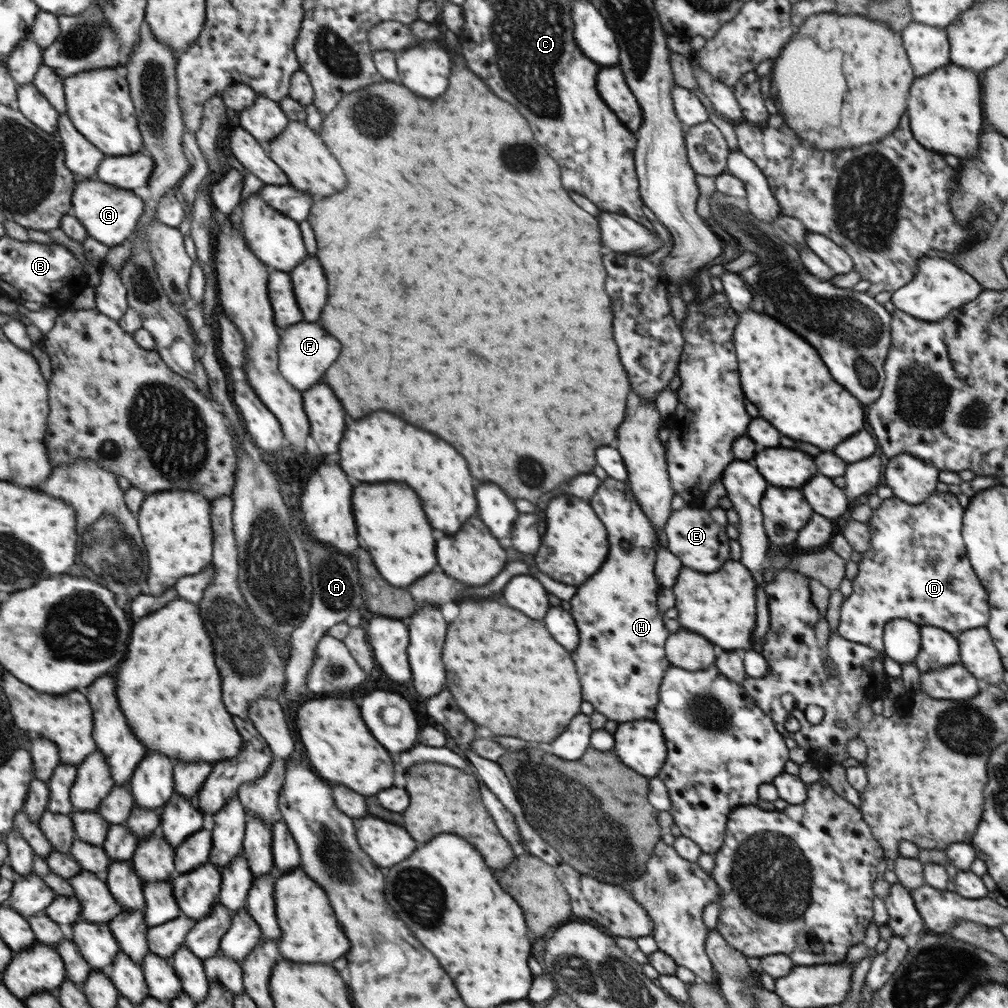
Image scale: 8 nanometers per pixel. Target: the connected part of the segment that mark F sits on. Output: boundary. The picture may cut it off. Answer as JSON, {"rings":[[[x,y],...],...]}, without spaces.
{"rings":[[[312,322],[296,324],[296,328],[282,329],[281,333],[283,335],[283,342],[280,345],[281,371],[302,392],[322,382],[322,378],[328,374],[330,366],[340,358],[342,348],[344,348],[336,336],[330,336],[326,328],[322,328],[320,324],[312,324]]]}

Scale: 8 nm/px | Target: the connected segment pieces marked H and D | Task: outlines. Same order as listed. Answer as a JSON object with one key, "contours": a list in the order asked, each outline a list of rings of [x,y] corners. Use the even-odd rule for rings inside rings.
{"contours":[[[[607,477],[599,484],[594,496],[588,501],[592,504],[594,512],[598,514],[598,518],[606,526],[608,530],[608,542],[610,542],[610,552],[608,552],[608,558],[606,562],[602,564],[602,568],[590,578],[586,580],[584,584],[577,587],[576,594],[572,597],[571,601],[571,615],[574,617],[576,624],[579,627],[581,634],[581,642],[579,643],[578,652],[572,652],[572,656],[576,656],[576,668],[580,668],[580,680],[584,682],[584,700],[588,700],[594,707],[595,711],[601,712],[607,719],[615,720],[619,723],[627,723],[635,721],[636,719],[653,719],[655,718],[655,710],[659,699],[659,688],[665,673],[665,670],[671,666],[671,661],[667,659],[666,642],[669,638],[668,630],[664,628],[664,622],[662,622],[662,616],[658,614],[658,606],[656,606],[656,598],[658,598],[658,582],[656,582],[656,576],[654,576],[656,555],[655,548],[660,545],[658,536],[652,526],[652,523],[648,520],[648,517],[644,514],[644,511],[640,508],[639,501],[636,499],[636,494],[633,492],[631,485],[628,482],[619,481],[612,477]],[[622,544],[628,544],[628,550],[622,548]]],[[[936,492],[935,495],[931,495],[920,504],[908,504],[907,501],[900,500],[895,496],[884,499],[878,508],[873,509],[873,515],[867,522],[868,528],[871,529],[871,549],[863,553],[863,557],[860,559],[859,571],[854,580],[852,580],[853,591],[852,594],[844,599],[841,605],[840,621],[837,633],[850,642],[856,642],[858,644],[864,644],[885,654],[883,643],[883,632],[886,630],[886,624],[890,623],[892,619],[908,619],[915,621],[919,626],[932,625],[938,628],[943,628],[946,632],[950,632],[953,635],[962,634],[964,631],[968,631],[971,628],[984,627],[990,622],[991,605],[988,604],[990,596],[986,594],[988,589],[984,590],[984,586],[980,584],[978,576],[974,574],[968,558],[966,558],[966,548],[964,548],[964,542],[962,542],[962,536],[960,536],[960,530],[962,530],[962,516],[964,514],[964,508],[958,504],[956,496],[950,494],[950,492]]]]}

